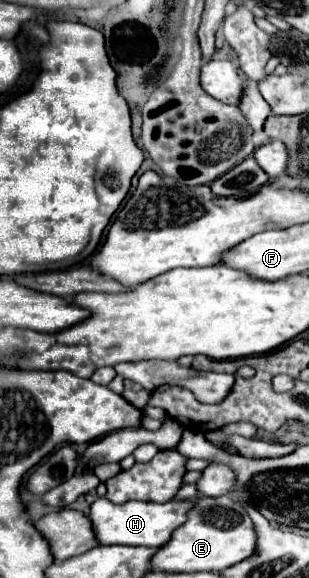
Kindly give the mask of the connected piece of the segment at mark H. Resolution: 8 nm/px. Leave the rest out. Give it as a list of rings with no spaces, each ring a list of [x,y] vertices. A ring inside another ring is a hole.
[[[99,497],[91,505],[89,519],[93,523],[93,531],[101,545],[145,545],[145,547],[163,547],[173,531],[187,521],[187,513],[193,509],[195,499],[181,501],[171,499],[167,503],[153,501],[127,501],[123,505],[113,505],[109,499]]]

